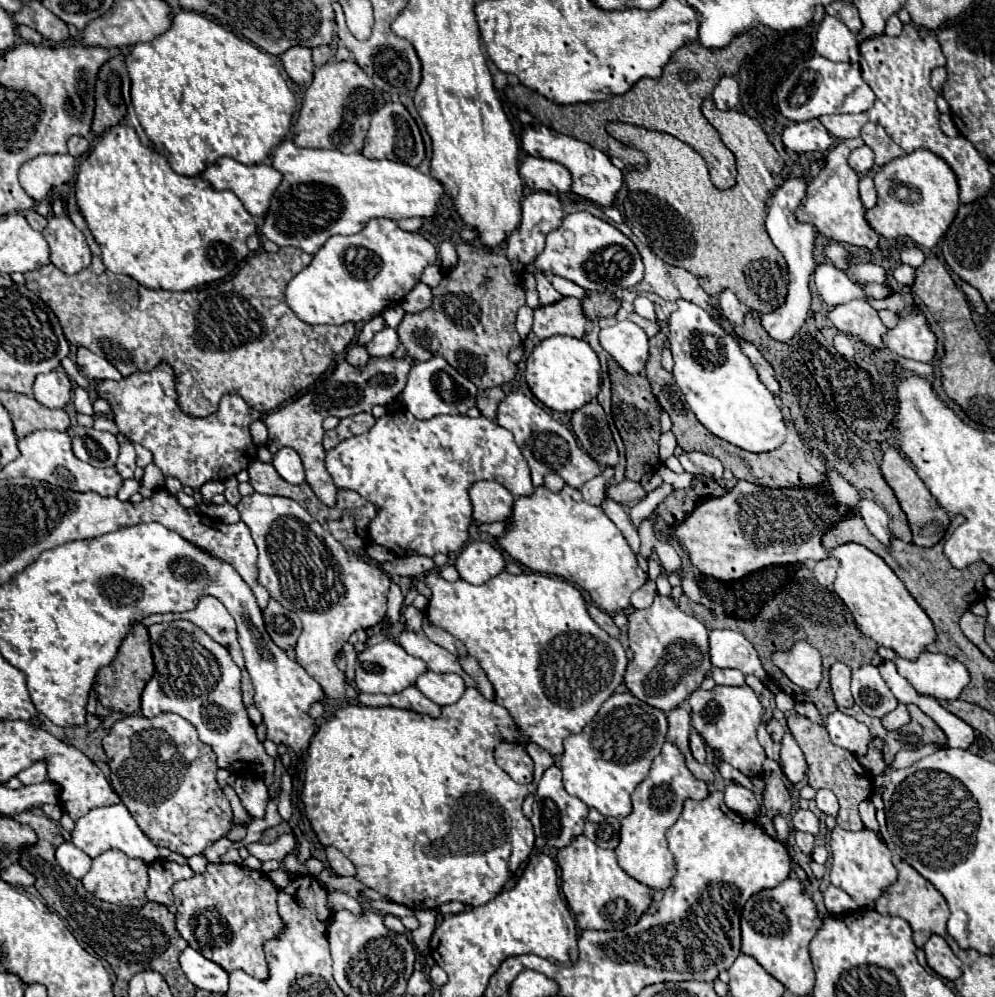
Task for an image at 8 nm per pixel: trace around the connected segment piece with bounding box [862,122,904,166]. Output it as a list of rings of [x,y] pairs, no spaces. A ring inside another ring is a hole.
[[[872,122],[864,124],[862,140],[874,152],[876,166],[884,166],[886,162],[904,154],[904,150],[890,140],[890,136],[886,134],[886,130],[880,124],[872,124]]]

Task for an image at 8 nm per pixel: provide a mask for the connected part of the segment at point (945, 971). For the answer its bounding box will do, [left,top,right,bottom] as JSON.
[924,934,962,980]

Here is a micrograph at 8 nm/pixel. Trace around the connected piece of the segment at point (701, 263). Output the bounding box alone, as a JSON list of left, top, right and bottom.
[606,98,788,314]

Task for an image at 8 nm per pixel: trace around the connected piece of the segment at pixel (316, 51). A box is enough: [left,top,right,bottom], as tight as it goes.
[312,46,332,66]

